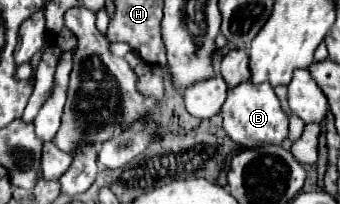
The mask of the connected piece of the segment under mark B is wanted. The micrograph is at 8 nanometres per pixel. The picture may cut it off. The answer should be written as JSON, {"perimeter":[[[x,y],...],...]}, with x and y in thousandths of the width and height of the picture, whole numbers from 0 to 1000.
{"perimeter":[[[729,392],[706,402],[694,431],[671,431],[647,559],[659,578],[665,657],[712,725],[829,706],[829,686],[847,667],[847,569],[794,412],[747,412]]]}

